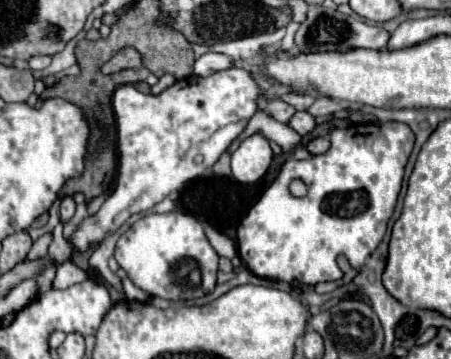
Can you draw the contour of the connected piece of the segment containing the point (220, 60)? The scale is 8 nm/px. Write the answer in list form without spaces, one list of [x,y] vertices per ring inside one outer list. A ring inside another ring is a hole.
[[[206,53],[202,55],[200,59],[196,59],[194,63],[194,75],[198,77],[208,77],[216,71],[222,71],[222,69],[228,69],[232,65],[232,59],[228,59],[226,55],[220,55],[220,53]]]

